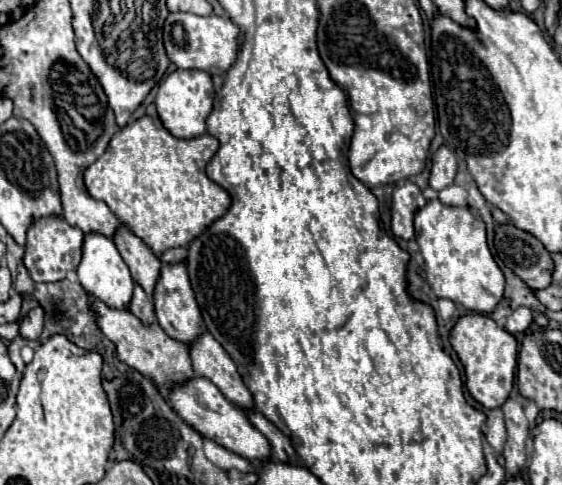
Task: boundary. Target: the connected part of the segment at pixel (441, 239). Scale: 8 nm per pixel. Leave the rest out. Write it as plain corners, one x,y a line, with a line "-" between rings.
432,198
416,214
414,226
432,292
438,298
460,302
468,310
490,314
504,294
504,274
488,248
486,224
468,206
446,206
438,198

